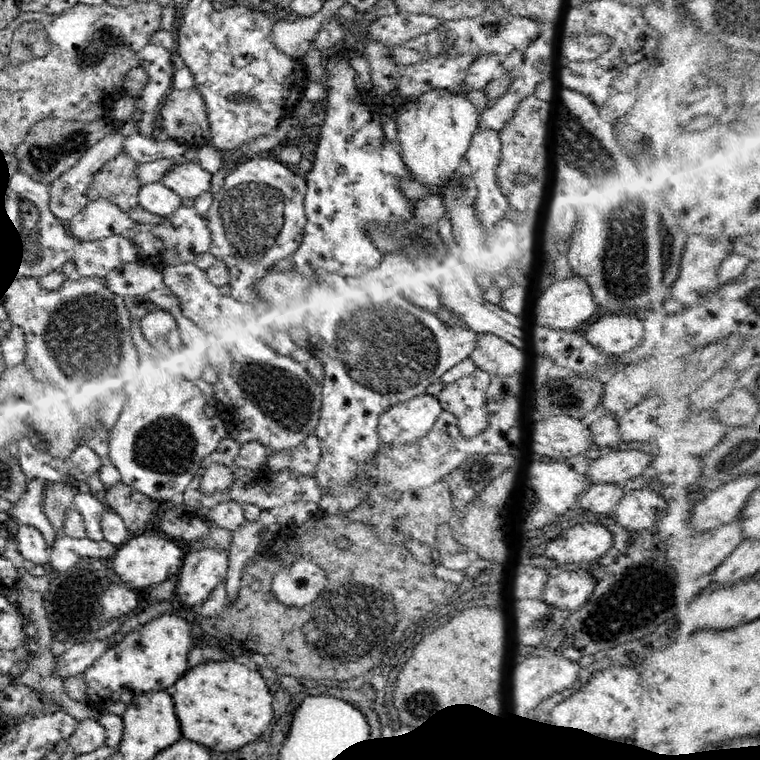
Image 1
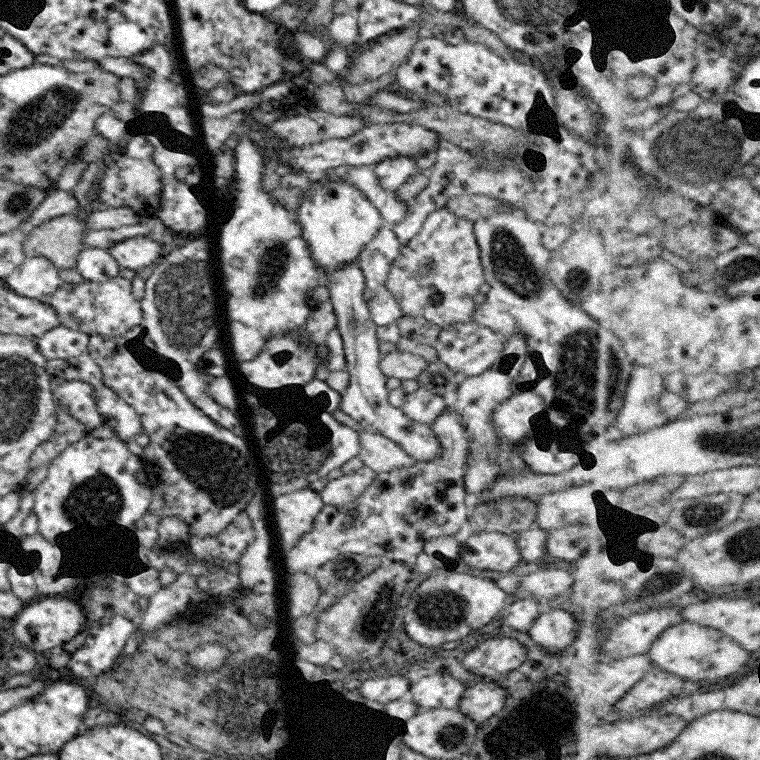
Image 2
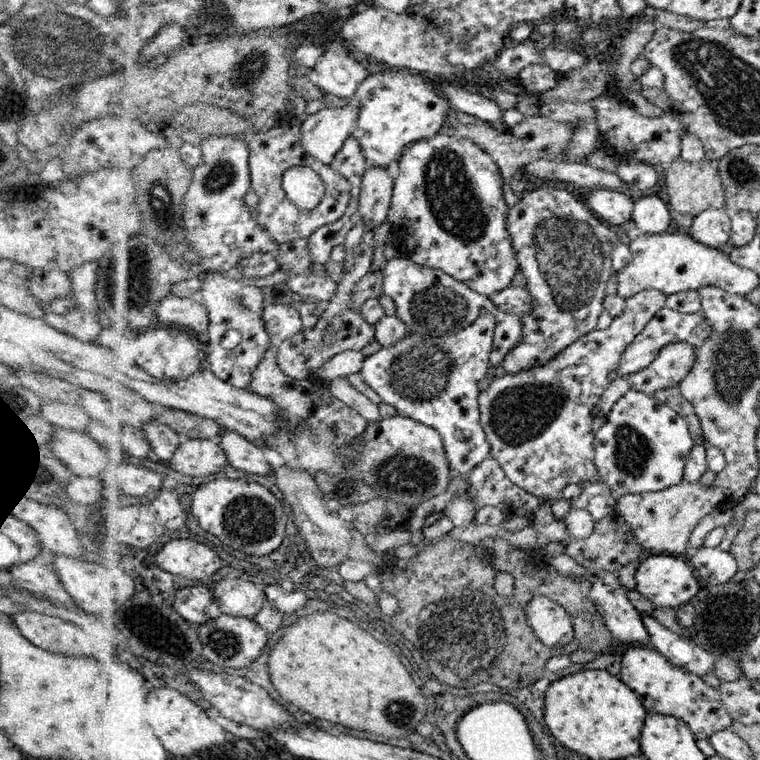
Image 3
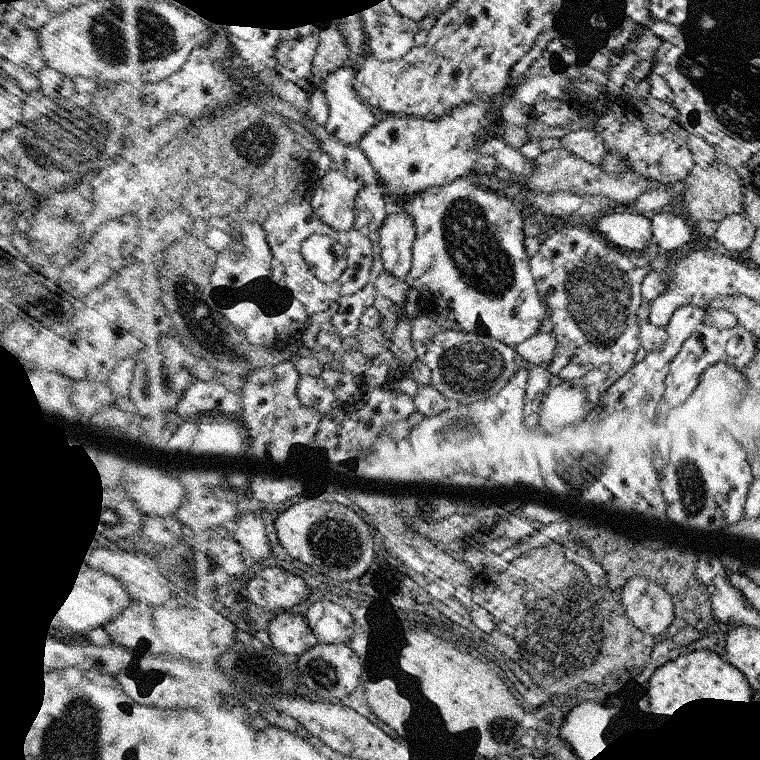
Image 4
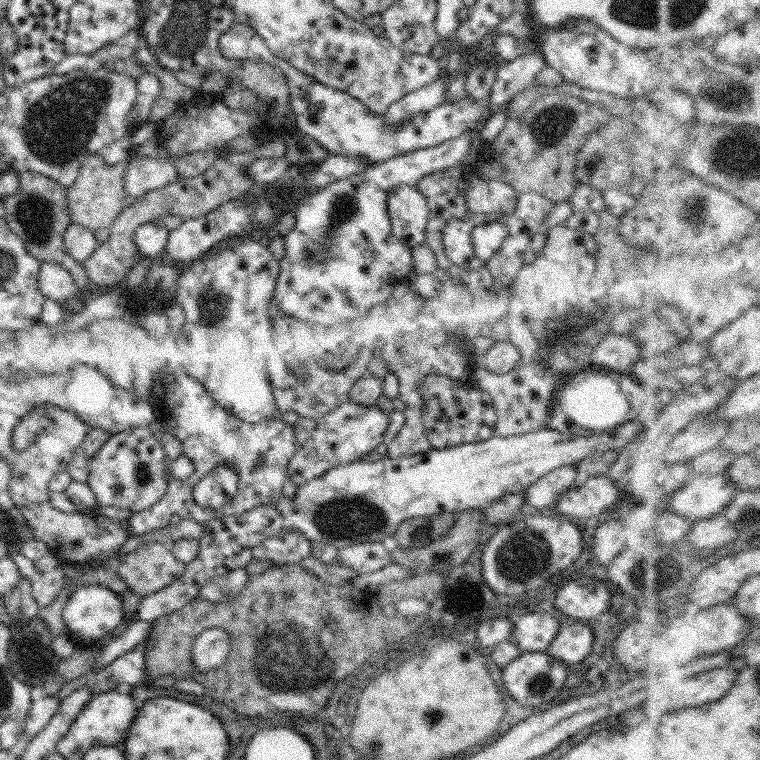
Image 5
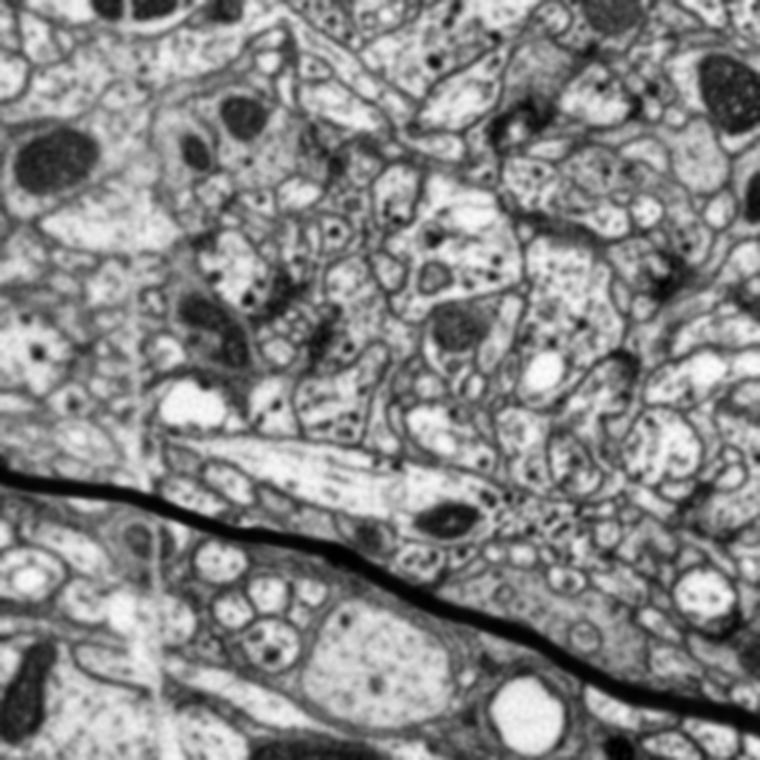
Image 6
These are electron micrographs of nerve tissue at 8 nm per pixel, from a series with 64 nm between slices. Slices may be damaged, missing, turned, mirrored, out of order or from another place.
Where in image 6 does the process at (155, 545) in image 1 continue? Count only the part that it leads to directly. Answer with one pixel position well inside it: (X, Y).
(708, 601)

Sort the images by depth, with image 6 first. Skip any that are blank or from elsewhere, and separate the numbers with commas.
6, 5, 4, 3, 2, 1

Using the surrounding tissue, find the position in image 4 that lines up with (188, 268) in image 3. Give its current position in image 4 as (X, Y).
(220, 351)

